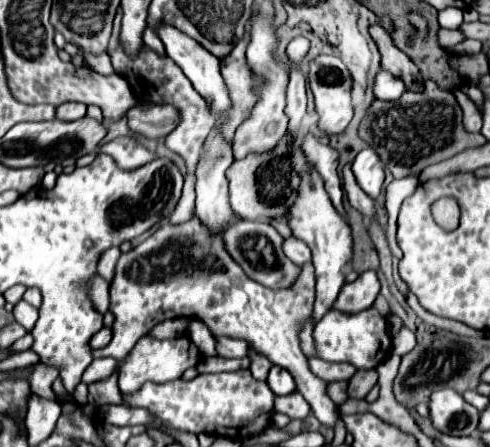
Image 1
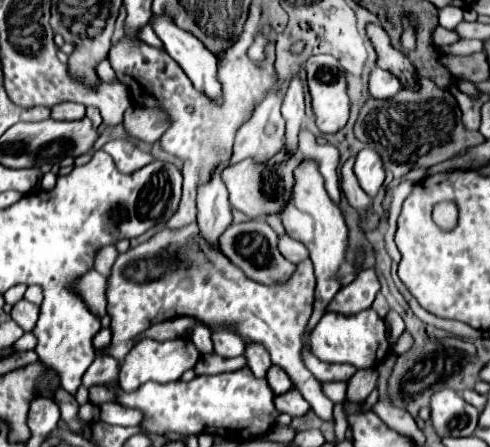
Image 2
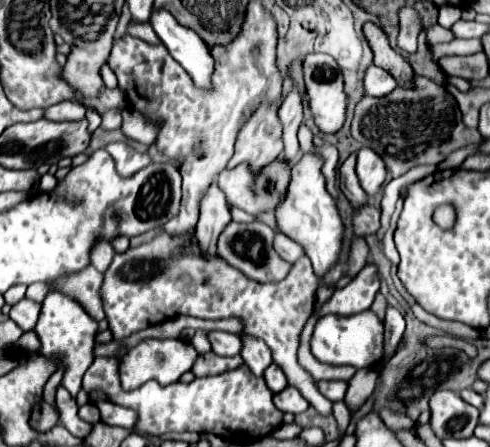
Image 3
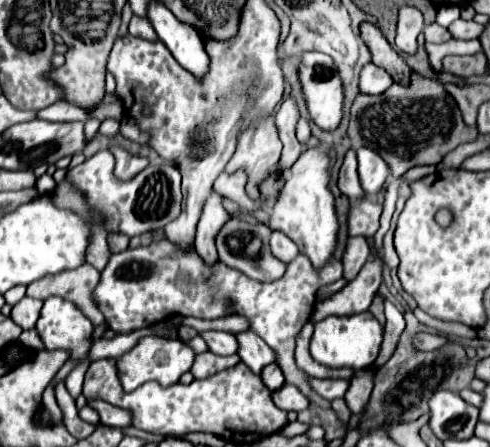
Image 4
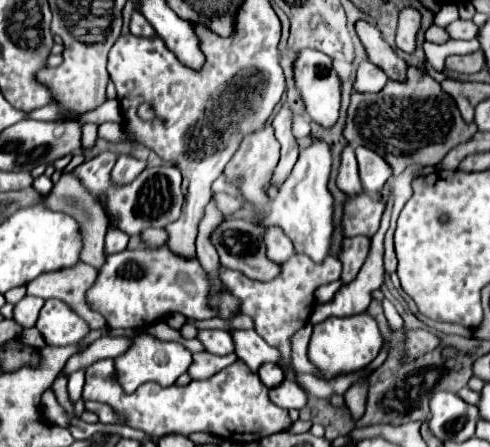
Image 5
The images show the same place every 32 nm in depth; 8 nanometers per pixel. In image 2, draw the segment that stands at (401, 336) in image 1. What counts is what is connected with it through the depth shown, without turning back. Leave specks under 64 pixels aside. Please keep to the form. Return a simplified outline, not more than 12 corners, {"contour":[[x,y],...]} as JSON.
{"contour":[[408,330],[400,334],[394,344],[396,354],[408,352],[414,344]]}

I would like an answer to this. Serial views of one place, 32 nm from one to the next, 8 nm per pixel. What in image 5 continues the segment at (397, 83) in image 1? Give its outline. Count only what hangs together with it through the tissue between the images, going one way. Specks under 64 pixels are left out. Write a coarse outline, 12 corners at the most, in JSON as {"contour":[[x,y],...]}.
{"contour":[[362,62],[354,88],[358,92],[380,92],[388,84],[384,70]]}

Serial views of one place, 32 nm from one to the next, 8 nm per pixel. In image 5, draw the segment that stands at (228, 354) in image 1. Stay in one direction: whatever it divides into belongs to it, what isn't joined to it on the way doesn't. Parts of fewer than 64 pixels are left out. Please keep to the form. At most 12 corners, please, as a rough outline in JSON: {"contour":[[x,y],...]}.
{"contour":[[200,330],[206,352],[234,352],[234,340],[224,330]]}

